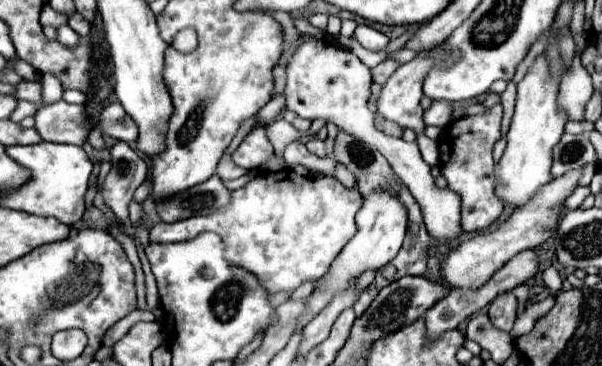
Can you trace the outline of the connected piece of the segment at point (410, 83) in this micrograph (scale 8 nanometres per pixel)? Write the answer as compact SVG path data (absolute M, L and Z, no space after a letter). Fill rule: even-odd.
M434 45L432 49L424 49L420 51L412 61L400 65L390 77L388 81L384 83L382 87L382 93L380 93L380 99L378 99L378 113L394 123L398 123L400 127L410 127L416 131L416 141L418 141L418 147L420 147L420 153L424 157L424 161L428 165L438 165L438 143L428 139L424 135L424 121L422 121L422 115L424 115L424 109L420 105L422 97L424 97L424 91L422 91L422 83L426 79L426 75L432 71L432 69L450 69L454 63L458 63L462 57L462 53L458 49L450 49L446 53L442 53L442 49L438 49L438 45Z

